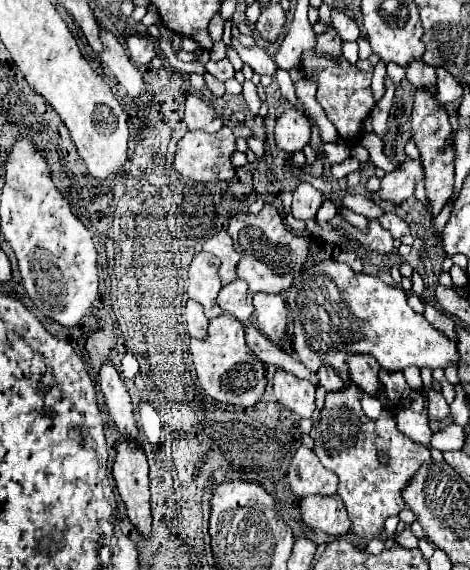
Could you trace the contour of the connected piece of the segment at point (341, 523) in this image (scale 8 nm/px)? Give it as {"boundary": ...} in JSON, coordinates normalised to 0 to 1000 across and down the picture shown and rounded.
{"boundary":[[[653,870],[636,881],[645,916],[666,930],[687,930],[704,940],[730,940],[743,933],[743,909],[726,874],[713,870]]]}

